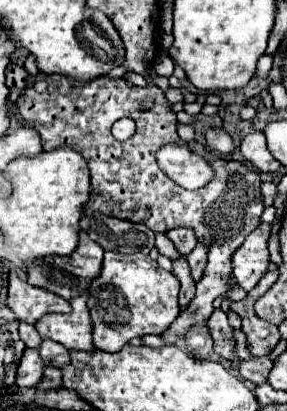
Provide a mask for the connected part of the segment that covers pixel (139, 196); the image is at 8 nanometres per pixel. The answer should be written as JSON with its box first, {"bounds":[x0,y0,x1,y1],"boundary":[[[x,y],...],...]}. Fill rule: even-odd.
{"bounds":[17,75,265,345],"boundary":[[[33,75],[27,81],[25,93],[17,99],[19,115],[31,123],[41,135],[45,151],[57,147],[71,147],[87,159],[91,169],[91,193],[87,205],[91,211],[145,223],[153,231],[169,231],[173,227],[193,227],[197,239],[209,247],[209,263],[201,281],[197,283],[195,297],[181,309],[179,317],[161,335],[165,345],[173,345],[195,325],[207,325],[213,301],[221,297],[231,285],[225,281],[231,275],[231,255],[245,241],[245,237],[259,225],[265,209],[261,203],[261,179],[255,171],[239,161],[211,157],[215,171],[213,179],[195,191],[179,189],[171,177],[165,177],[157,165],[157,149],[161,145],[177,143],[177,119],[171,111],[165,93],[155,87],[135,87],[125,79],[99,77],[93,81],[75,81],[63,75]],[[143,99],[155,99],[151,109],[143,109]],[[121,117],[135,117],[137,131],[127,141],[117,141],[111,135],[111,125]]]}

